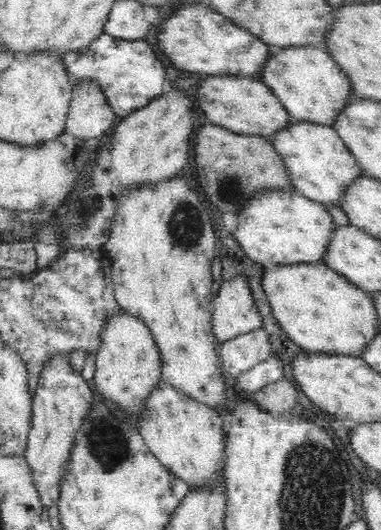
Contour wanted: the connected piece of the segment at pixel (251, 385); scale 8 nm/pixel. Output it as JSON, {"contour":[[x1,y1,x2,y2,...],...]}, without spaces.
{"contour":[[272,355,269,359,254,365,249,371,237,377,244,395,260,391,265,385,280,381,285,375,285,363,281,357]]}

